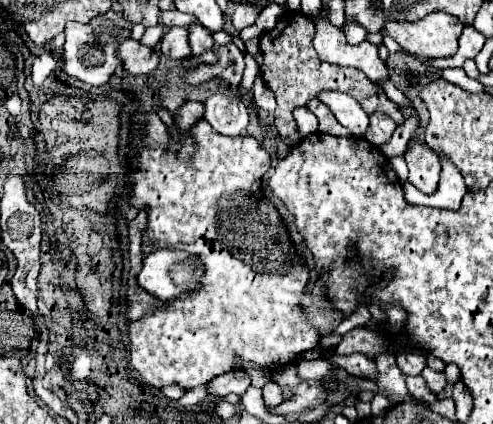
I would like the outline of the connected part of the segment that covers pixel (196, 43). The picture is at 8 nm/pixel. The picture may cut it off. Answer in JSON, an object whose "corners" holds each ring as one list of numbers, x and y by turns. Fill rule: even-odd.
{"corners":[[198,24,188,26,188,42,190,42,190,50,194,56,200,56,202,52,210,50,210,46,214,46,210,32]]}

